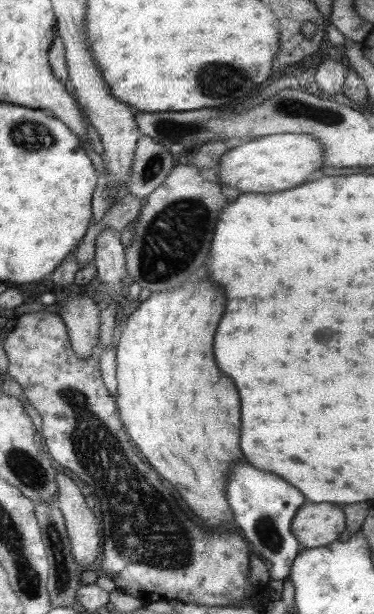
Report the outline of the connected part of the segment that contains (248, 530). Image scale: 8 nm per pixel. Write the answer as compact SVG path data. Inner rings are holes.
M239 462L231 468L231 484L227 484L227 493L230 508L235 514L234 527L251 542L255 552L271 562L270 580L285 581L299 554L299 542L293 536L291 520L305 502L305 496L289 482L271 472L257 470L247 462Z

